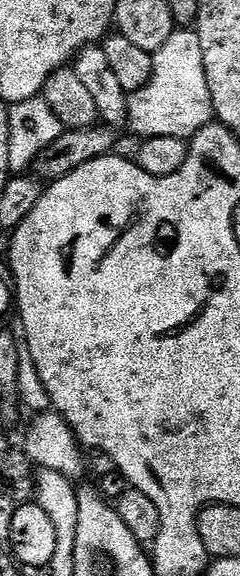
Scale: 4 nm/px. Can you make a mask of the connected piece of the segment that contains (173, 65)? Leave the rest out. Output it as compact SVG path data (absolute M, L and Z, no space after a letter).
M192 29L173 30L171 37L152 55L152 76L140 91L131 92L128 100L127 122L135 119L205 119L211 124L214 119L210 85L206 81L204 54L200 38Z

